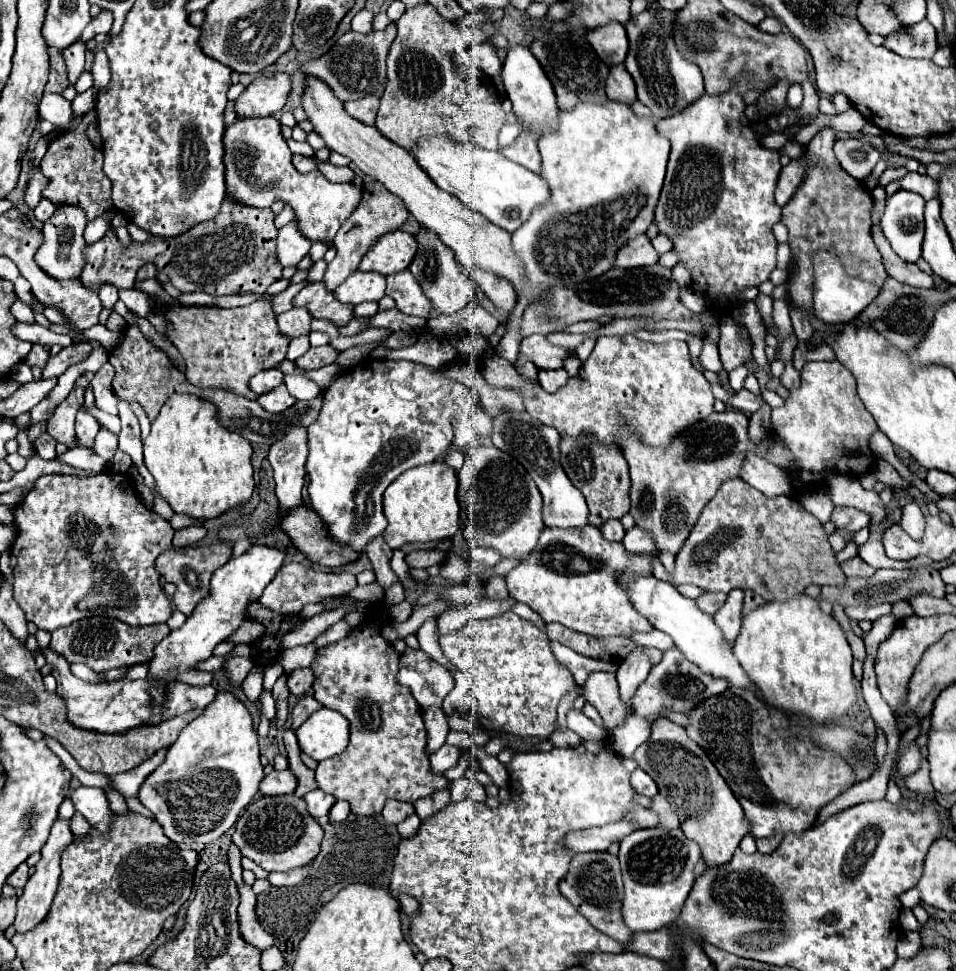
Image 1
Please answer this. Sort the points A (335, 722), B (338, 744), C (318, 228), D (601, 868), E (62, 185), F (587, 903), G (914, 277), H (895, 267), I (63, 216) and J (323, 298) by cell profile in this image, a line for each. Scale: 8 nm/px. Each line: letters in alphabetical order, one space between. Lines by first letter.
A B
C
D F
E
G H
I
J

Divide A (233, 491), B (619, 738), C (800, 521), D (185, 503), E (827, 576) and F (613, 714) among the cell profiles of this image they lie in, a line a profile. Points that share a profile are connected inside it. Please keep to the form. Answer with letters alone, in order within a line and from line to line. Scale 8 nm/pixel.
A D
B
C E
F

